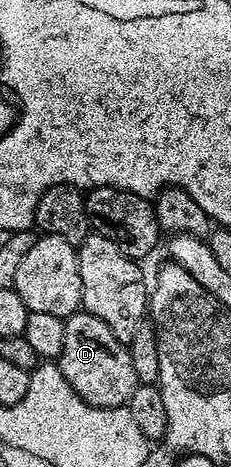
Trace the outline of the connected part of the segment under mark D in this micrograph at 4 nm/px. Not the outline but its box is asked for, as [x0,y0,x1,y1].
[59,310,137,408]

